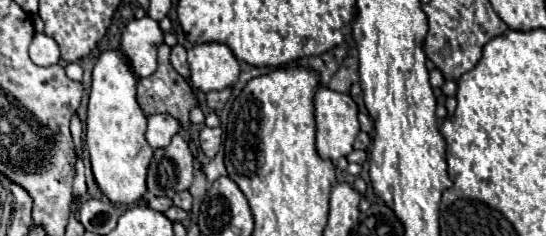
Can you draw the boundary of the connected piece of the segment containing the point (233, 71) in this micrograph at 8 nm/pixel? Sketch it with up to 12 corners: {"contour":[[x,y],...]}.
{"contour":[[226,44],[188,50],[190,82],[224,90],[240,66]]}

